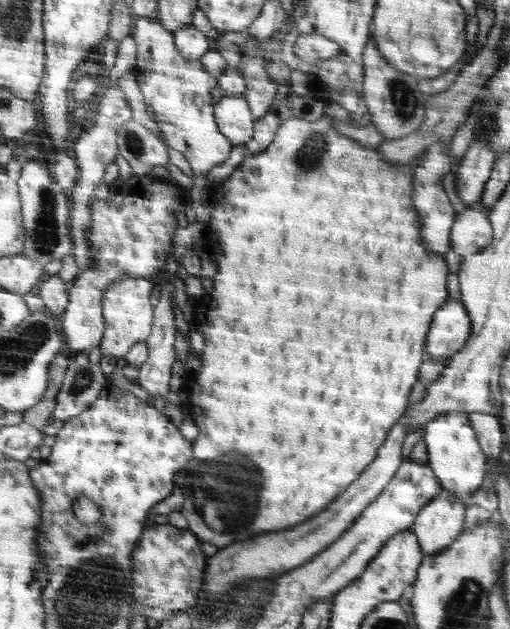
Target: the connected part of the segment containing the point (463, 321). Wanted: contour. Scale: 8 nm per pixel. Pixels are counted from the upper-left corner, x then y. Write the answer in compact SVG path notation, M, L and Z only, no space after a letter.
M450 299L432 318L432 326L428 330L427 358L449 360L464 348L471 332L472 319L464 303Z

